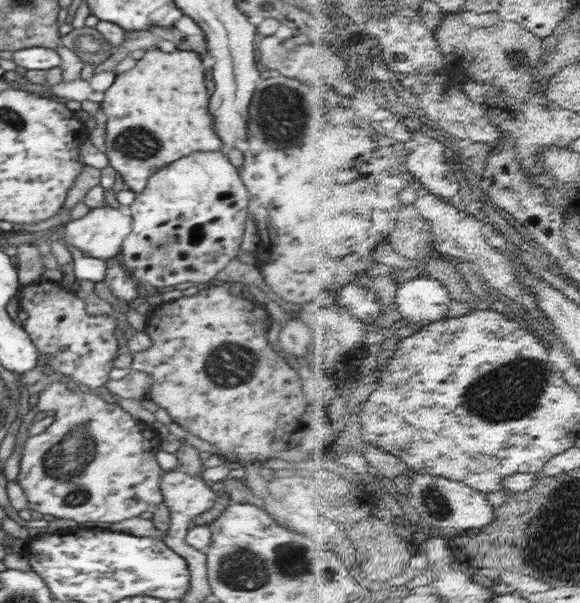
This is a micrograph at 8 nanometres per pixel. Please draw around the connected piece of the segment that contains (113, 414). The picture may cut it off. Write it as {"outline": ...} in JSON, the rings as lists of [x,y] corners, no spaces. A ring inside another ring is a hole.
{"outline":[[[55,381],[38,394],[39,401],[35,408],[55,411],[56,414],[42,434],[28,438],[23,449],[16,481],[24,489],[28,499],[27,508],[76,522],[119,523],[142,512],[152,511],[163,502],[159,480],[164,470],[155,459],[161,447],[148,424],[136,421],[118,402],[108,403],[108,400],[90,392],[74,393],[66,389],[61,381]]]}

